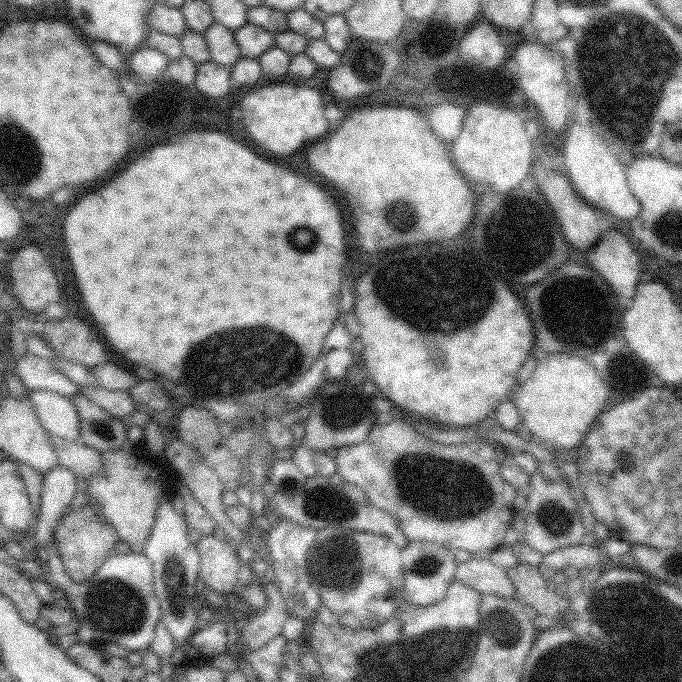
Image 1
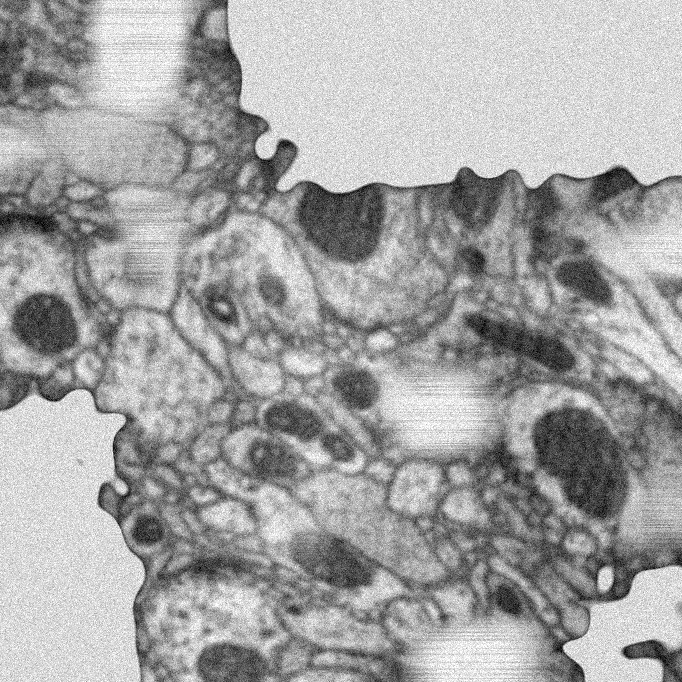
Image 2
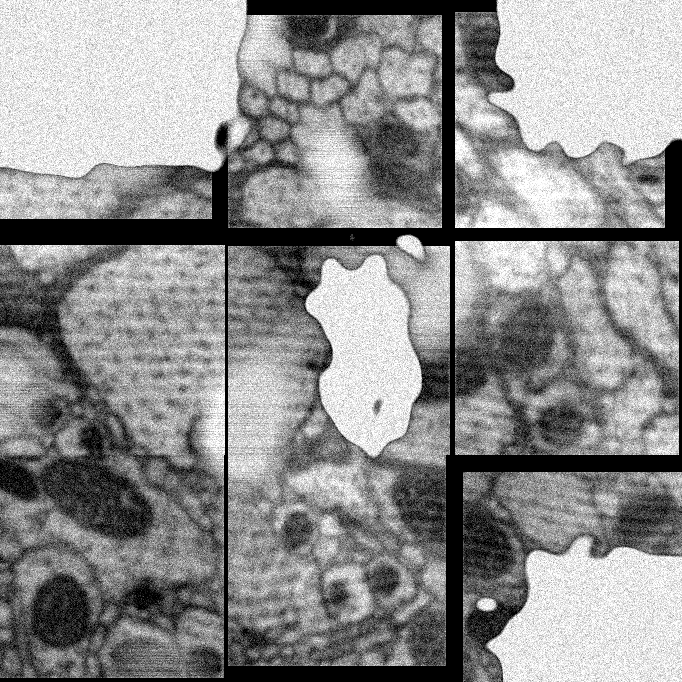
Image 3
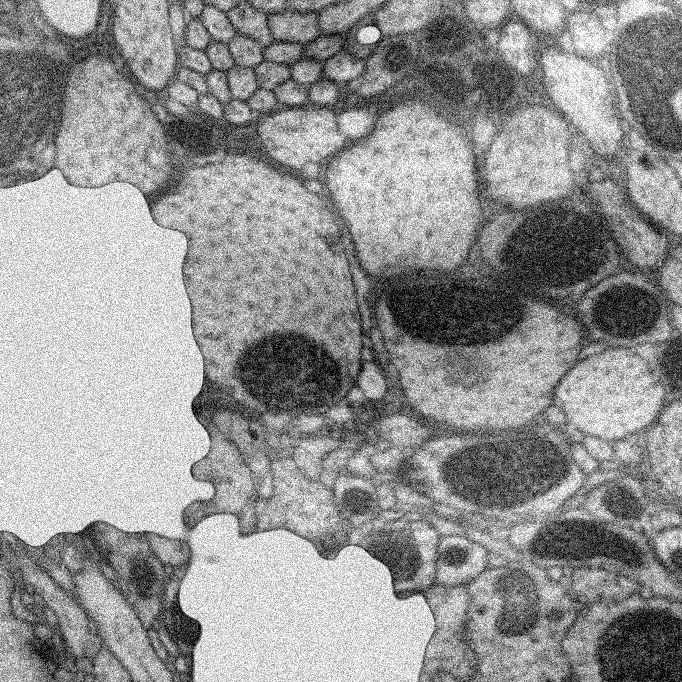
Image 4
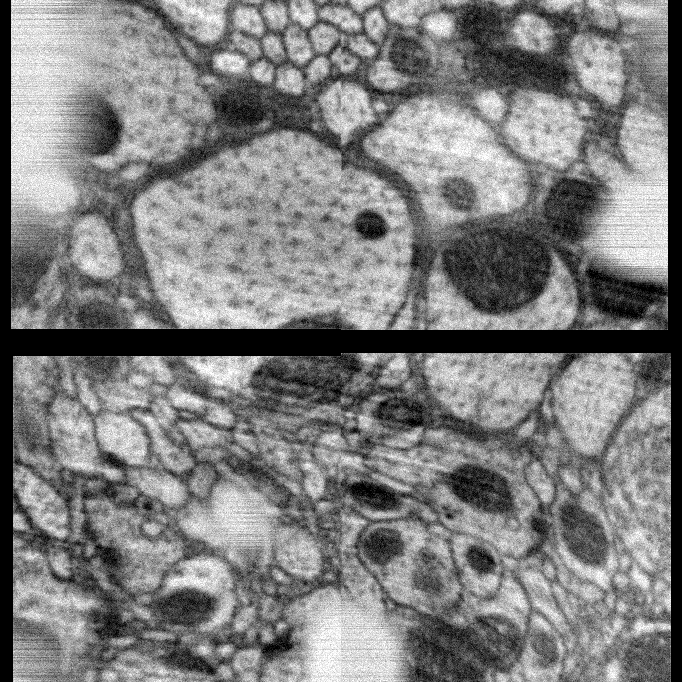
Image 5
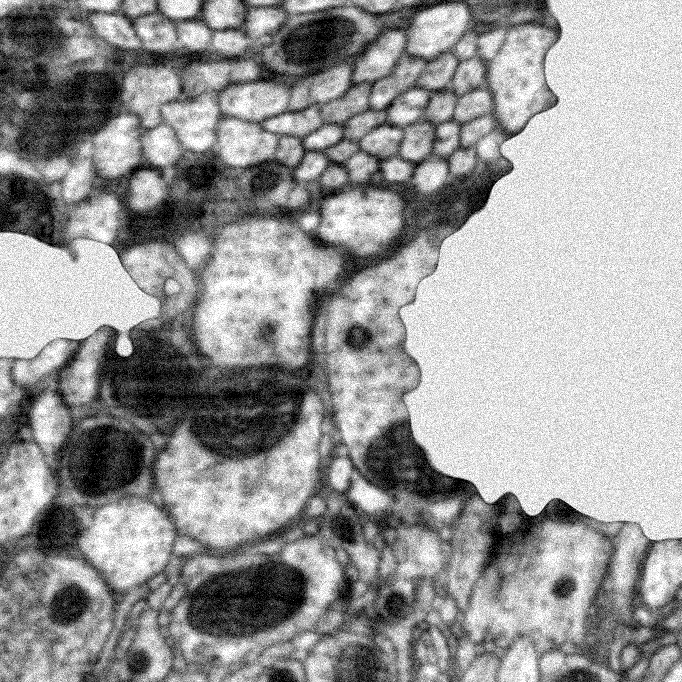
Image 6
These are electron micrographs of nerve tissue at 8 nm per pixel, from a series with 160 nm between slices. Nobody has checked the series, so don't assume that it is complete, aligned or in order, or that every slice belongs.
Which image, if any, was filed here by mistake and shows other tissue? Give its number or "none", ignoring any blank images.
2

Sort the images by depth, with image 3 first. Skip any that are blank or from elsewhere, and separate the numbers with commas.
3, 4, 6, 1, 5

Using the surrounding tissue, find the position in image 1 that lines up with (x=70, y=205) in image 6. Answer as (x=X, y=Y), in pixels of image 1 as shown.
(x=558, y=59)

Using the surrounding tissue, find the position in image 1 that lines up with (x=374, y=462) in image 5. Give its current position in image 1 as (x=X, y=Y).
(x=328, y=458)

